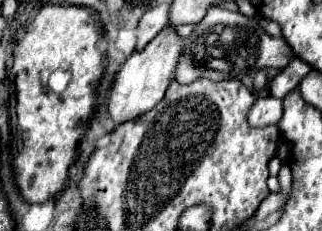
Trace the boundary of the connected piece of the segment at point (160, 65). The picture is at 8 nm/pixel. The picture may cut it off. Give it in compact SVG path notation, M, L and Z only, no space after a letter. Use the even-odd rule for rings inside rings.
M167 27L143 51L133 53L125 61L125 65L119 69L115 77L111 97L107 103L109 115L117 125L139 117L141 113L153 109L163 99L169 83L175 79L175 69L181 53L183 53L183 39L177 35L175 27Z

